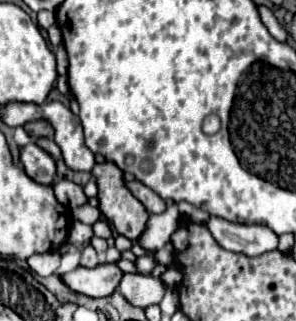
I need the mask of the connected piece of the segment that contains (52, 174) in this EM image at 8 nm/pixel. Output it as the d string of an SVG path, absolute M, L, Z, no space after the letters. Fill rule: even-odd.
M29 143L27 147L21 149L21 163L25 167L25 173L33 181L45 183L45 185L53 185L55 183L55 179L57 179L55 161L47 151L37 147L35 143Z

